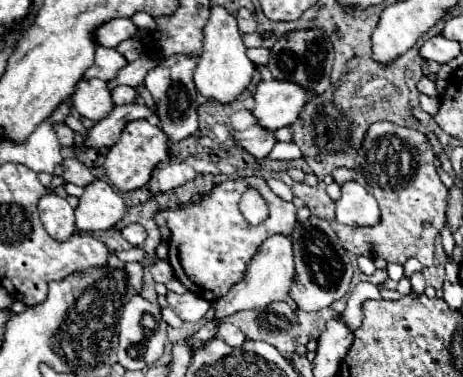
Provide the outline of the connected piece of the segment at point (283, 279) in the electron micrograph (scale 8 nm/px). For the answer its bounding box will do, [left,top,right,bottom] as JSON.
[214,235,296,317]

